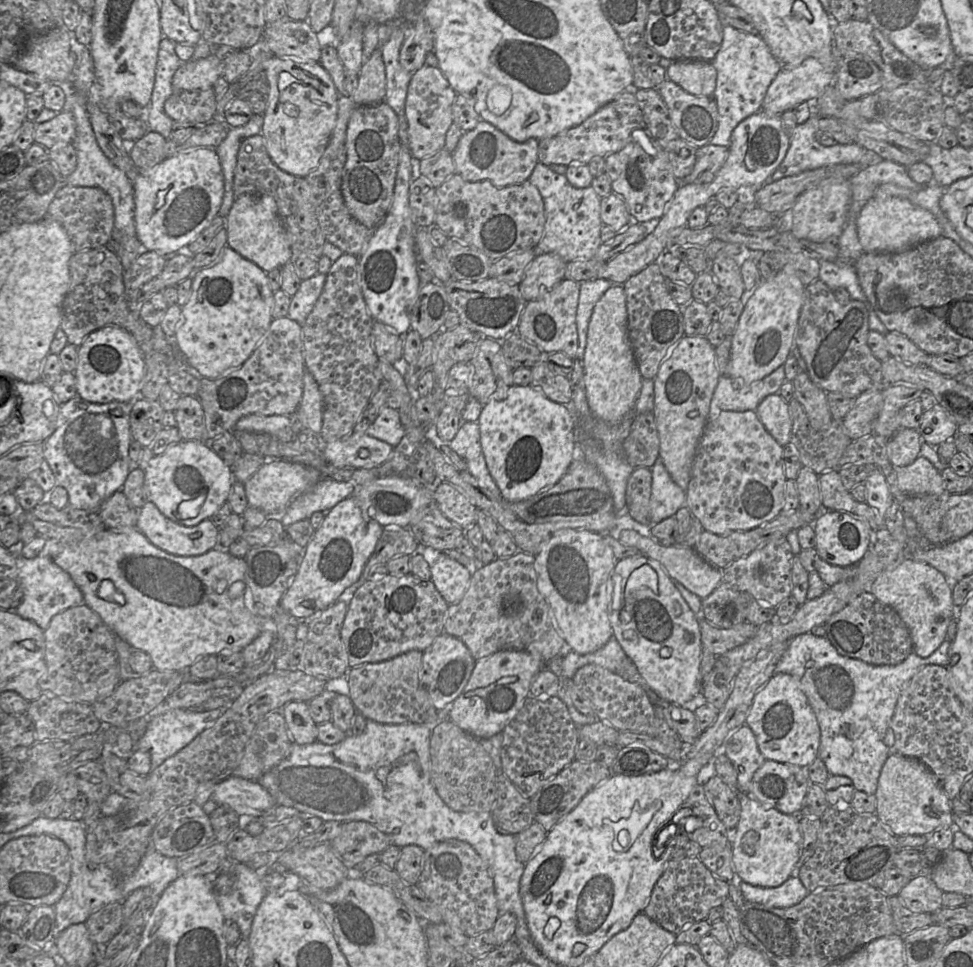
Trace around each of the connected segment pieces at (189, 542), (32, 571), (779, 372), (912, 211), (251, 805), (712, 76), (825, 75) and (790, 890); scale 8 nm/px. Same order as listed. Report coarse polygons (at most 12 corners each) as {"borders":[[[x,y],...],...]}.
{"borders":[[[148,501],[136,524],[156,547],[199,556],[216,547],[211,518],[185,526]],[[50,556],[15,557],[23,602],[10,610],[45,630],[55,615],[85,604]],[[783,365],[748,385],[721,375],[709,420],[755,411],[785,381]],[[870,199],[856,225],[868,253],[899,253],[942,236],[929,211]],[[231,776],[211,799],[240,817],[259,817],[276,806],[258,783]],[[678,60],[666,78],[695,96],[712,97],[709,61]],[[813,57],[782,66],[761,110],[780,116],[816,100],[833,81]],[[792,876],[777,887],[741,880],[745,900],[789,908],[809,894]]]}

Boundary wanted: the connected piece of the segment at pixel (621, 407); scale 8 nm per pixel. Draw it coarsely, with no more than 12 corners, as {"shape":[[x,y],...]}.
{"shape":[[626,293],[593,309],[583,368],[595,418],[635,409],[643,378]]}

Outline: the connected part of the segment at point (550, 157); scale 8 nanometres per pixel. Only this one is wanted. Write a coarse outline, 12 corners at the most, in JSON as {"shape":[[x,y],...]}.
{"shape":[[628,89],[582,123],[539,140],[538,161],[588,164],[646,129]]}

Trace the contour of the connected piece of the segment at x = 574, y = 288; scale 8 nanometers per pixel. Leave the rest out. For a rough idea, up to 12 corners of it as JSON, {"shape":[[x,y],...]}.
{"shape":[[580,283],[528,301],[516,331],[546,354],[578,350]]}

